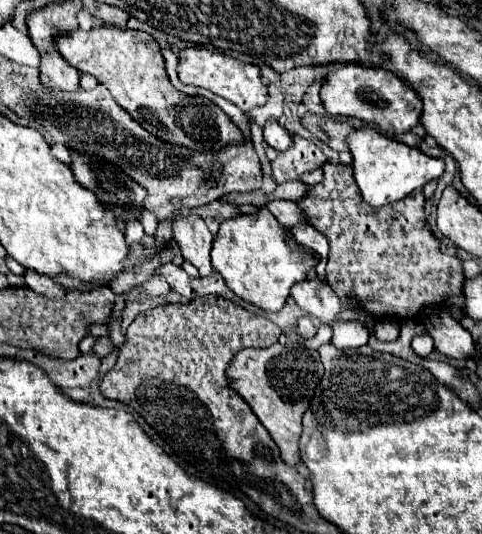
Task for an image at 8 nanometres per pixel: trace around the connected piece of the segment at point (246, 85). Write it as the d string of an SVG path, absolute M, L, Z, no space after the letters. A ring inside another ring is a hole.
M183 49L179 53L177 73L179 73L181 83L197 85L207 91L213 91L215 95L237 105L241 111L249 111L255 105L263 105L269 99L267 87L263 85L261 75L259 75L259 67L249 65L249 63L241 63L241 61L227 57L223 53L211 53L207 49Z

